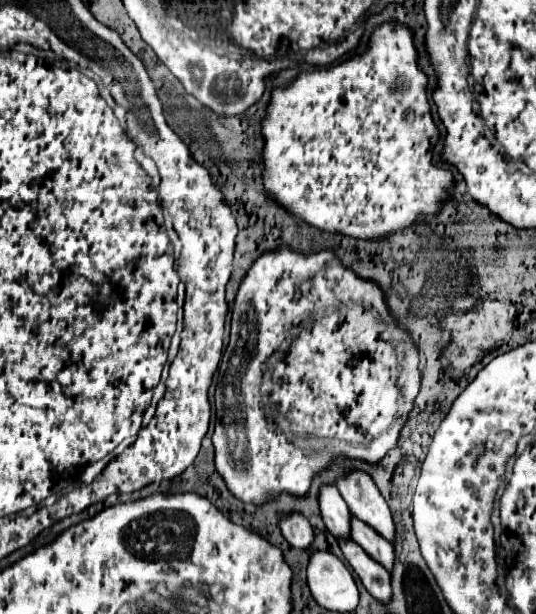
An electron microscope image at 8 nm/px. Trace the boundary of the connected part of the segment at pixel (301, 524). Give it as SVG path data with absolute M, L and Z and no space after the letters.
M290 515L286 519L280 519L280 529L284 539L296 547L296 549L310 549L312 541L314 541L314 531L312 525L308 523L308 519L304 515Z

